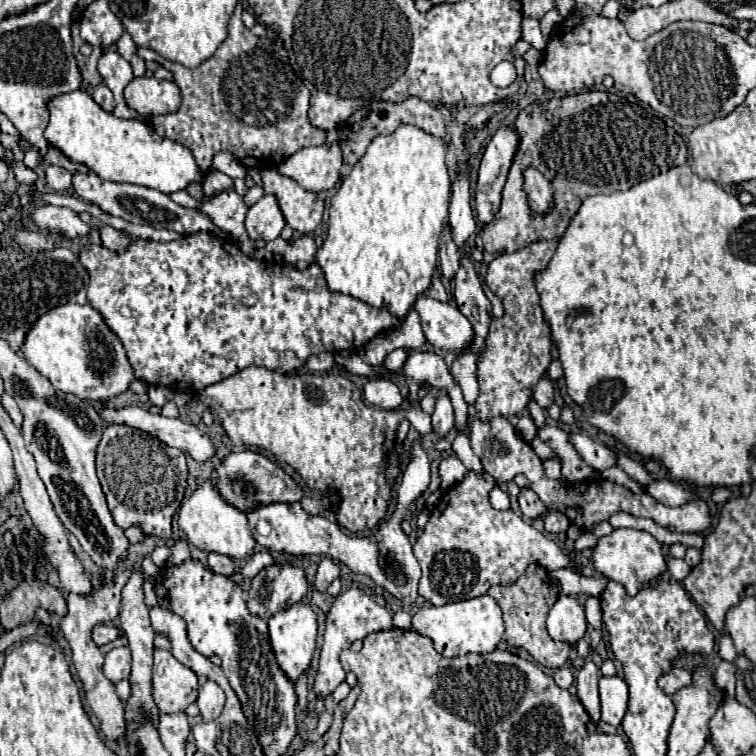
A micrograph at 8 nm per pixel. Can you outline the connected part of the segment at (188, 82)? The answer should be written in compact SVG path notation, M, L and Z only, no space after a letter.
M238 5L234 15L230 17L226 41L218 47L218 51L210 59L206 59L196 69L186 69L178 63L172 63L152 49L138 49L138 55L144 61L154 61L174 73L174 81L180 87L180 95L182 95L182 103L174 113L152 117L150 125L154 127L154 131L158 135L168 137L168 139L184 145L186 149L190 149L202 175L206 175L212 169L212 157L218 151L228 151L238 161L242 161L244 167L248 167L248 169L264 171L264 169L278 167L284 159L288 159L292 153L300 151L306 145L326 143L326 131L314 127L308 121L310 91L304 87L304 83L292 71L288 53L286 53L282 41L270 39L270 37L256 37L242 23L240 13L242 13L242 7Z

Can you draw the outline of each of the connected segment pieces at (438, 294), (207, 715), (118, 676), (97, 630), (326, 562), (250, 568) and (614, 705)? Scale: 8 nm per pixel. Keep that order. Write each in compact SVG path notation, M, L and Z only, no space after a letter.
M440 277L433 278L430 289L426 291L426 295L441 302L448 302L448 295Z
M206 681L198 691L198 707L204 721L214 721L220 717L224 709L224 691L214 683Z
M114 647L112 651L108 651L104 655L102 671L112 683L118 683L118 681L130 677L130 665L132 665L130 649L128 647Z
M96 625L92 629L92 641L96 645L106 645L108 641L116 641L118 639L118 629L116 627L106 627L106 625Z
M324 557L324 559L320 561L320 565L318 565L318 573L316 573L316 581L314 581L316 589L322 591L322 593L326 593L326 587L328 587L338 575L340 575L340 567L338 567L334 561L330 561L328 557Z
M262 549L262 551L254 553L254 555L246 561L246 565L244 565L244 569L242 569L242 575L252 579L260 569L264 569L264 567L268 567L268 565L274 565L274 563L276 563L276 559L270 555L270 551Z
M600 677L600 701L602 701L602 721L618 727L628 705L628 685L622 677Z

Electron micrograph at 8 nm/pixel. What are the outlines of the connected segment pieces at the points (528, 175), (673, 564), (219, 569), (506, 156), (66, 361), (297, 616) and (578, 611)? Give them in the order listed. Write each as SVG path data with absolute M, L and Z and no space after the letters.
M526 169L526 173L524 173L524 191L530 199L530 207L532 207L534 213L548 213L552 209L550 181L544 179L538 171Z
M670 557L668 561L668 571L676 581L682 581L686 577L686 561L684 559L674 559Z
M208 553L206 565L208 565L214 573L220 573L220 575L226 575L226 577L230 577L230 575L234 573L234 569L236 569L236 565L234 565L234 561L232 561L230 557L218 555L218 553Z
M500 127L492 141L486 145L478 169L478 185L474 191L474 203L480 223L490 223L500 209L500 193L506 183L506 175L516 149L518 135L512 127Z
M66 303L50 309L34 323L30 335L26 335L22 355L54 389L72 393L84 401L112 399L124 393L134 381L134 369L126 359L120 339L106 327L102 315L90 303Z
M300 601L294 607L280 611L278 615L272 615L268 619L268 635L270 635L270 645L280 669L292 683L296 683L296 679L308 671L314 649L316 649L316 615L312 607Z
M560 595L546 619L548 633L554 641L564 641L574 645L586 635L588 621L584 617L584 607L568 595Z

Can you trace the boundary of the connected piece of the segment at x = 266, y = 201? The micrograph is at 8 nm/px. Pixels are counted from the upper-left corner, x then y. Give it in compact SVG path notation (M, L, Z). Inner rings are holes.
M264 195L248 209L246 231L252 241L272 241L280 235L284 225L286 221L274 195Z

